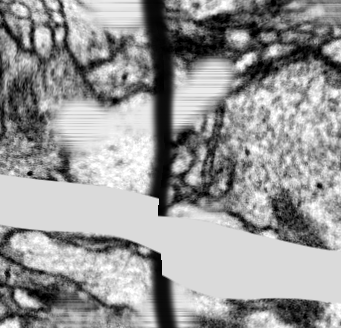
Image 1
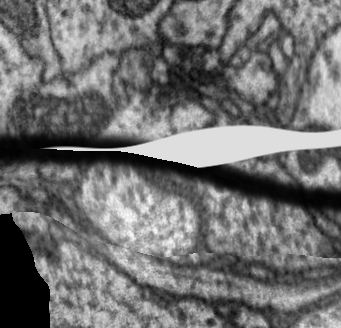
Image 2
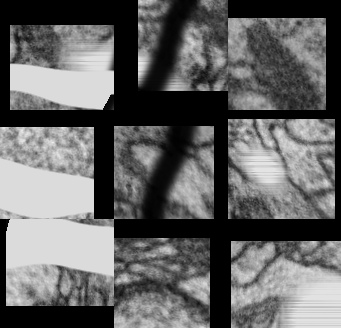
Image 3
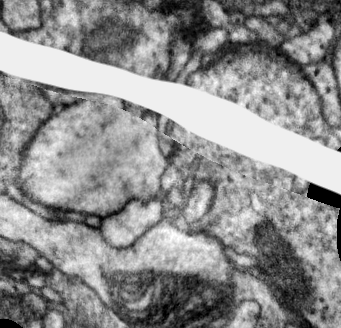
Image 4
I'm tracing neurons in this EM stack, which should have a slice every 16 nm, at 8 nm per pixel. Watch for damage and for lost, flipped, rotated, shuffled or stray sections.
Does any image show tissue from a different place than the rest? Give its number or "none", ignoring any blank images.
2

